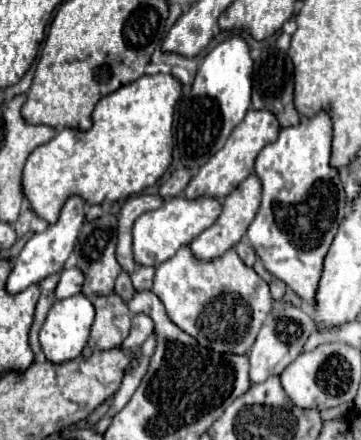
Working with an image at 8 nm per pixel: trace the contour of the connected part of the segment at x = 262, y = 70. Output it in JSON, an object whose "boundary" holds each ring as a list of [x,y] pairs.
{"boundary":[[[270,52],[254,70],[252,80],[252,104],[256,110],[272,112],[280,128],[288,128],[300,122],[300,116],[292,104],[294,94],[294,66],[286,52]]]}

